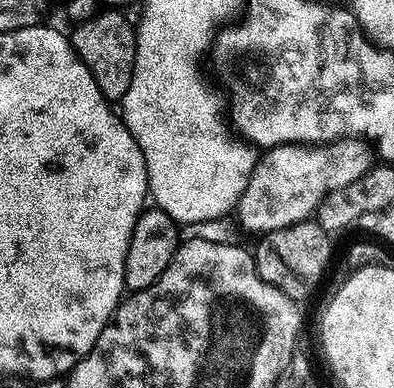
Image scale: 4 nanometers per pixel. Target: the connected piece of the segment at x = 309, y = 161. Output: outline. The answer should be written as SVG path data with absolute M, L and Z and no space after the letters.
M344 137L318 145L286 143L266 148L256 158L249 185L245 185L245 193L239 198L238 222L266 233L312 218L319 210L319 202L333 189L341 189L341 185L349 185L349 181L357 181L357 177L371 170L373 151L363 142L359 137Z

